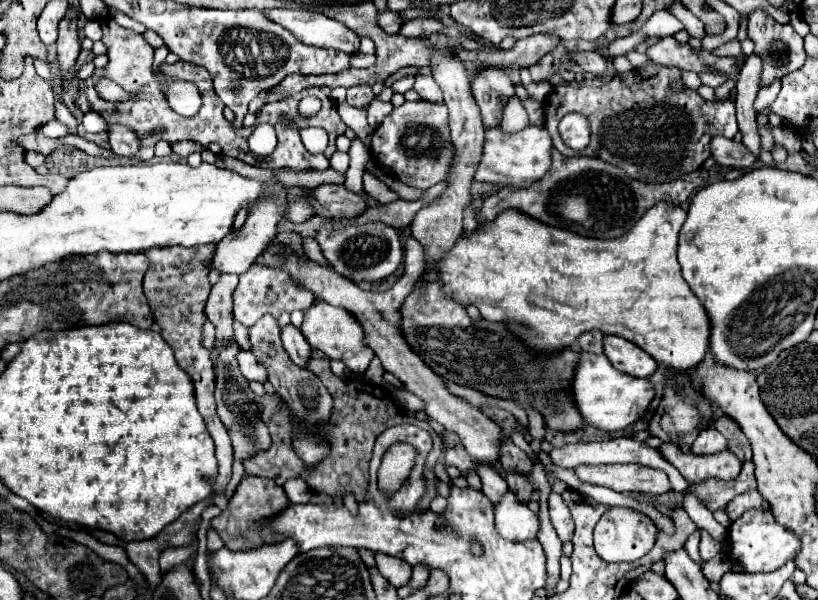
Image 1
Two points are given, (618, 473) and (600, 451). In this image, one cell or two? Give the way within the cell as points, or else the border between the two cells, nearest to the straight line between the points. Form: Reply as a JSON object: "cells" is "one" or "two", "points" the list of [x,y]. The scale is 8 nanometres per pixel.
{"cells":"two","points":[[573,469],[581,465],[619,463],[641,464],[642,466],[648,468],[655,468],[664,471],[669,476],[670,484],[672,485],[673,491]]}

